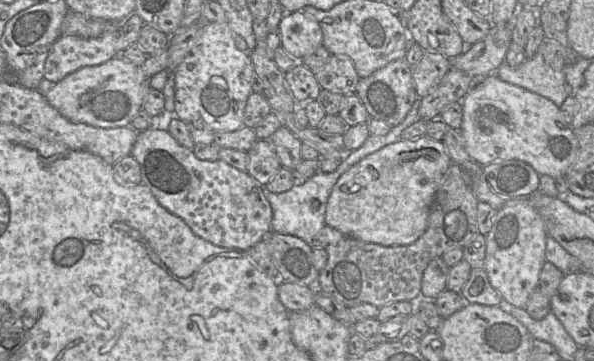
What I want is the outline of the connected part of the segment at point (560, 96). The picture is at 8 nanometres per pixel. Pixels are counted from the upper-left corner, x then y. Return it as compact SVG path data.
M545 41L536 54L520 66L513 68L504 61L494 74L502 81L537 93L561 107L574 94L568 94L565 89L567 81L563 70L555 71L545 63L544 49Z

